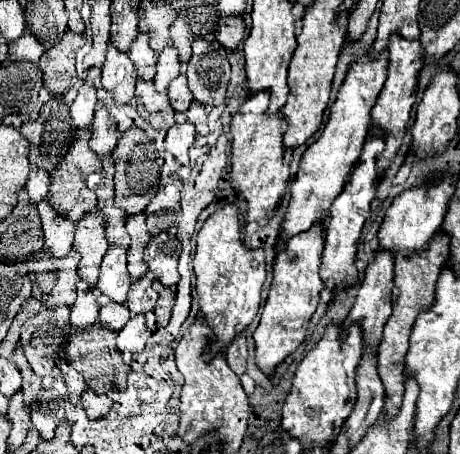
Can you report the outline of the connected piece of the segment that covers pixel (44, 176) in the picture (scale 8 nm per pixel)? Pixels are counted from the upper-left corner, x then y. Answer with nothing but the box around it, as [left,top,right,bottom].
[26,166,50,204]

